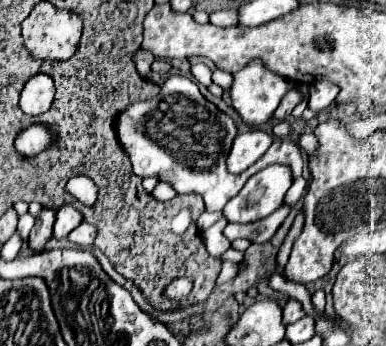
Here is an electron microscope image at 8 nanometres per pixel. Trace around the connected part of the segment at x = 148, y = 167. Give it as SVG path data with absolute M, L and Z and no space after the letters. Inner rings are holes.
M179 73L165 79L163 89L155 99L133 103L131 107L127 107L117 117L117 135L123 149L131 157L135 175L159 175L159 179L171 183L177 193L197 193L205 199L207 211L221 211L227 201L231 201L241 191L247 177L269 165L287 165L293 173L293 179L301 177L303 173L299 147L285 139L275 139L273 147L265 153L265 157L261 157L241 175L229 173L227 155L231 151L231 143L225 141L237 137L237 125L227 113L219 111L211 101L201 95L197 83Z

